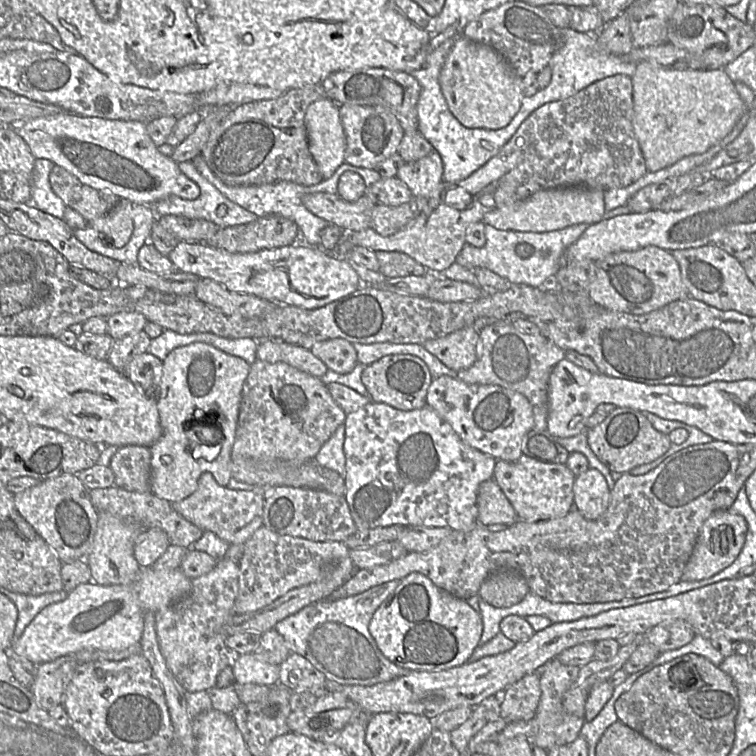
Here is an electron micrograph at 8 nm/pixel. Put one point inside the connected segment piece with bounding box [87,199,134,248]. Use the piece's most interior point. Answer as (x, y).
(117, 225)

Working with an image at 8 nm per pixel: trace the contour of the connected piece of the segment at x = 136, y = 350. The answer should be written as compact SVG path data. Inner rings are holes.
M141 330L114 341L108 354L108 362L117 370L125 373L125 367L136 355L148 352L151 338Z

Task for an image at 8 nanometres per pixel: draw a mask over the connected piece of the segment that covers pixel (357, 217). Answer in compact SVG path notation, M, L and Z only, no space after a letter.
M313 193L303 197L304 206L314 215L329 224L336 225L346 233L371 228L371 214L374 203L368 195L356 202L347 202L336 194Z

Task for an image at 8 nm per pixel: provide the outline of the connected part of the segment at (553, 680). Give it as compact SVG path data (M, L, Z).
M557 658L549 661L540 671L541 697L536 711L537 732L531 744L549 750L573 742L581 732L586 720L585 717L568 715L562 704L565 692L576 681L579 673L576 666L562 664Z

